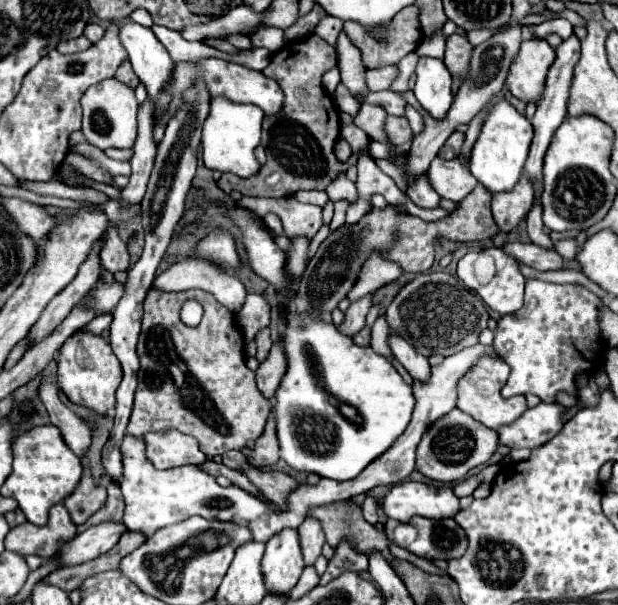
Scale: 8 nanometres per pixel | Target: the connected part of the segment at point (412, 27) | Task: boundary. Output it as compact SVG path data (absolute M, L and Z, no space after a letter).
M416 6L400 10L392 18L386 30L386 42L378 44L378 40L368 30L364 30L360 22L344 22L344 32L362 50L362 60L366 68L382 68L398 64L408 52L418 48L418 42L422 38Z

